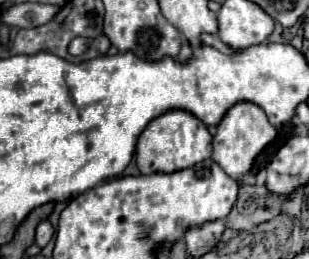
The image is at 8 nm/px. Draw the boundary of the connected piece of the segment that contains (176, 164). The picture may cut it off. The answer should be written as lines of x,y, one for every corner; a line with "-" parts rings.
169,110
147,124
137,140
137,168
141,174
171,174
203,162
211,156
211,140
207,126
187,110

